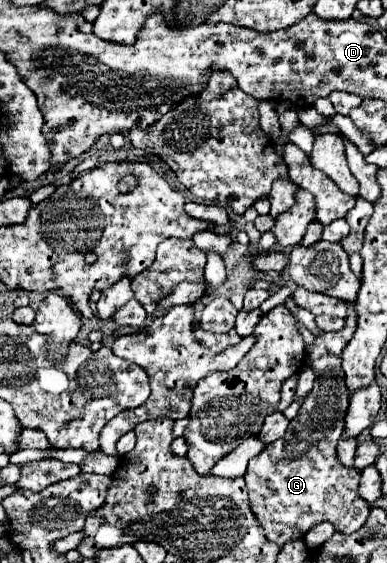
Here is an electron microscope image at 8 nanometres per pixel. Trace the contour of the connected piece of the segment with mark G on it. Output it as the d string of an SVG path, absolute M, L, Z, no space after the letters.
M347 303L349 315L345 319L345 327L341 331L324 333L323 337L317 337L311 347L305 347L307 351L307 365L313 367L315 371L315 385L311 393L307 395L305 403L301 405L297 417L289 423L285 435L273 443L269 443L263 453L253 457L249 461L247 473L245 473L245 483L249 489L249 505L259 521L259 525L265 531L265 537L279 547L283 547L289 539L301 539L313 525L321 521L329 521L335 525L337 531L341 533L355 533L367 519L369 515L369 503L361 499L357 487L359 487L359 473L353 469L347 469L339 463L337 459L337 443L339 437L343 435L345 429L345 411L349 407L349 391L343 381L343 371L341 371L341 351L349 343L355 331L355 303Z

